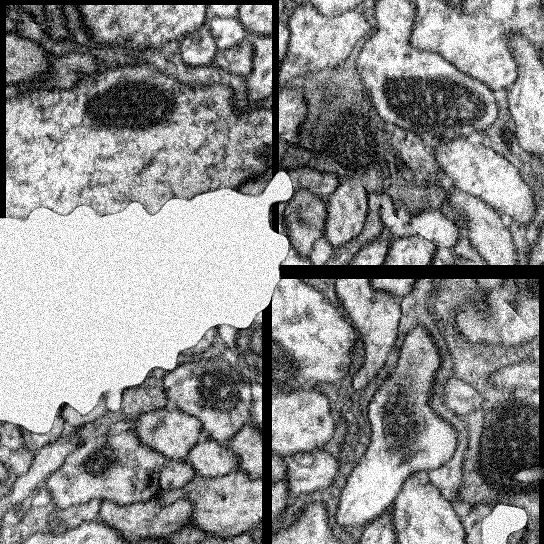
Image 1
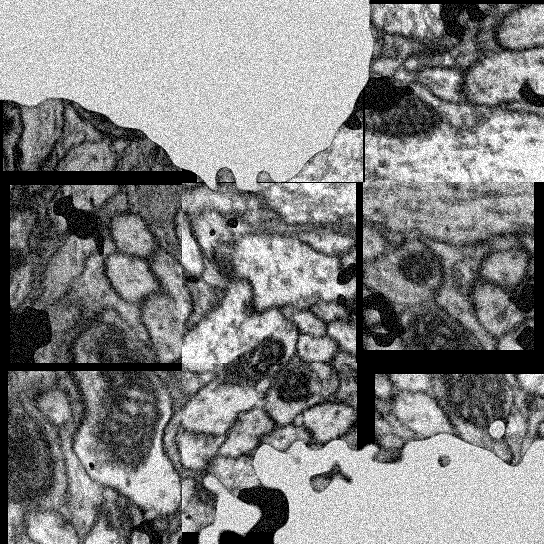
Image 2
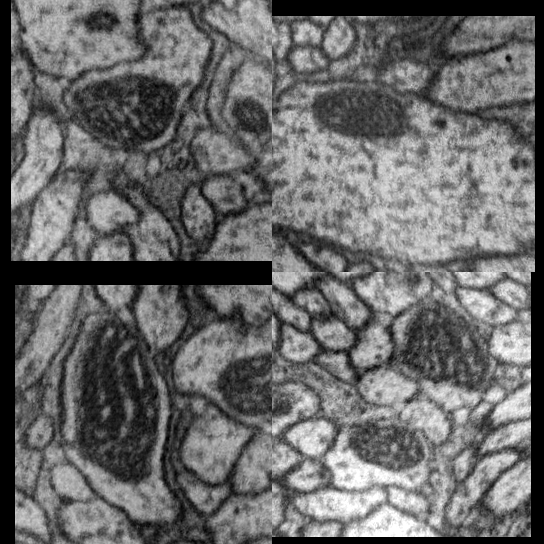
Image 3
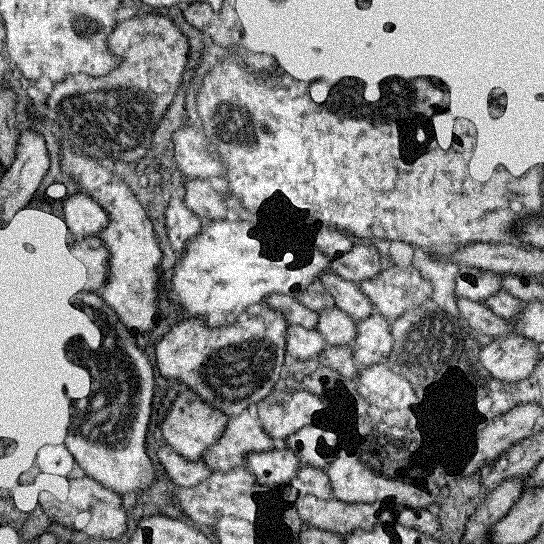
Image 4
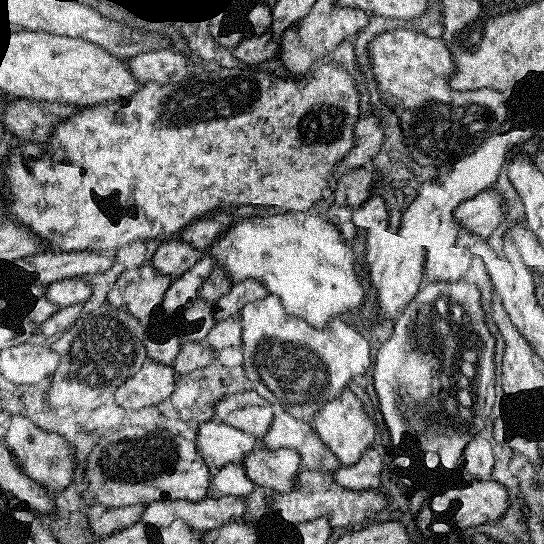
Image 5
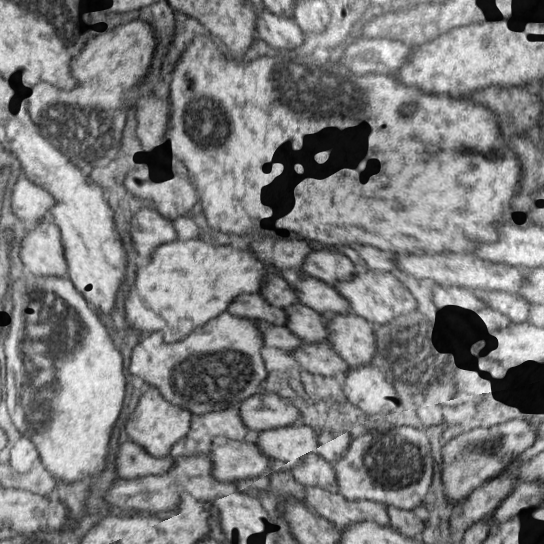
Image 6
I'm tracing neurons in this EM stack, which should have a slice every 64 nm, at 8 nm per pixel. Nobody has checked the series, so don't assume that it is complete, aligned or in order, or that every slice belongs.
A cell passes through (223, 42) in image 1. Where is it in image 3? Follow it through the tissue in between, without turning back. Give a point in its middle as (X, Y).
(305, 33)

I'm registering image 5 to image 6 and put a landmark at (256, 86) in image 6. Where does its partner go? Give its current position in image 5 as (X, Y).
(281, 95)

